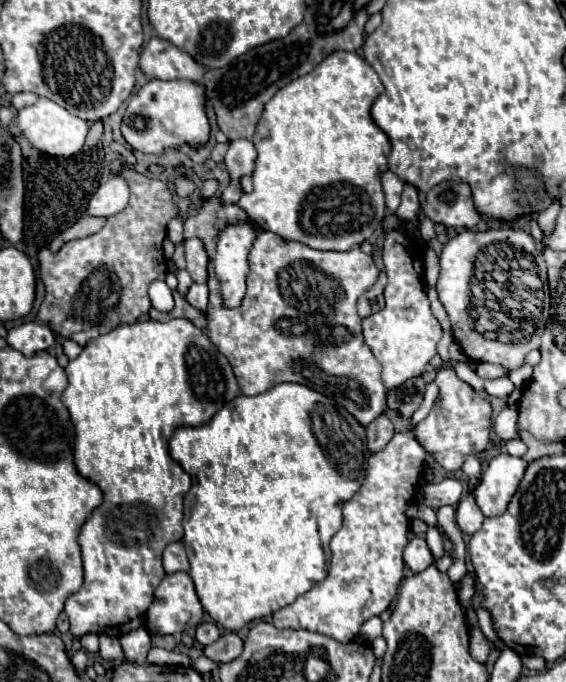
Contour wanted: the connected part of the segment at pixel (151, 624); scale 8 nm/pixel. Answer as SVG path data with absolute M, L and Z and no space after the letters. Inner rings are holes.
M175 572L163 578L163 582L159 584L159 588L155 590L155 600L151 604L151 608L147 610L147 618L143 628L149 634L161 634L161 636L169 636L169 634L181 634L189 628L195 628L203 618L203 606L195 594L195 586L193 580L187 572Z

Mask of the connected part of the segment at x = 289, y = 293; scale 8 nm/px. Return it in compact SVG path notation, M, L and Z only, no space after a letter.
M261 230L251 248L249 264L251 274L247 278L247 294L239 308L223 308L219 284L211 272L211 264L207 282L211 296L207 310L209 326L205 332L233 366L241 394L257 396L279 382L297 382L335 400L339 406L347 408L347 412L353 414L361 426L369 426L387 410L387 394L381 382L381 364L375 360L373 352L363 340L361 318L357 314L357 298L379 278L379 270L373 258L363 254L359 248L349 252L321 252L301 242L283 240L273 232Z

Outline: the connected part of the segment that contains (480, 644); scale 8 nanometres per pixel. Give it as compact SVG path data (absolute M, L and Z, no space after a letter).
M471 628L469 630L469 654L477 660L477 662L487 662L491 652L491 646L487 644L483 632L479 628Z

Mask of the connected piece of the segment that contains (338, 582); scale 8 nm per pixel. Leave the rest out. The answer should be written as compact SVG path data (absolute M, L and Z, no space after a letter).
M399 432L391 438L387 448L383 452L377 452L375 456L369 458L367 462L367 474L365 482L359 488L359 492L345 502L343 506L343 526L331 540L331 568L329 574L323 582L317 582L307 594L299 596L293 604L277 610L273 614L273 624L275 628L293 628L293 630L309 630L317 634L325 634L329 638L335 638L337 642L353 642L363 626L365 620L371 616L379 616L385 612L391 602L397 596L405 562L403 562L403 550L409 542L409 520L405 516L405 508L413 502L415 498L415 486L421 478L421 468L425 460L425 450L421 444L413 438L413 432Z

